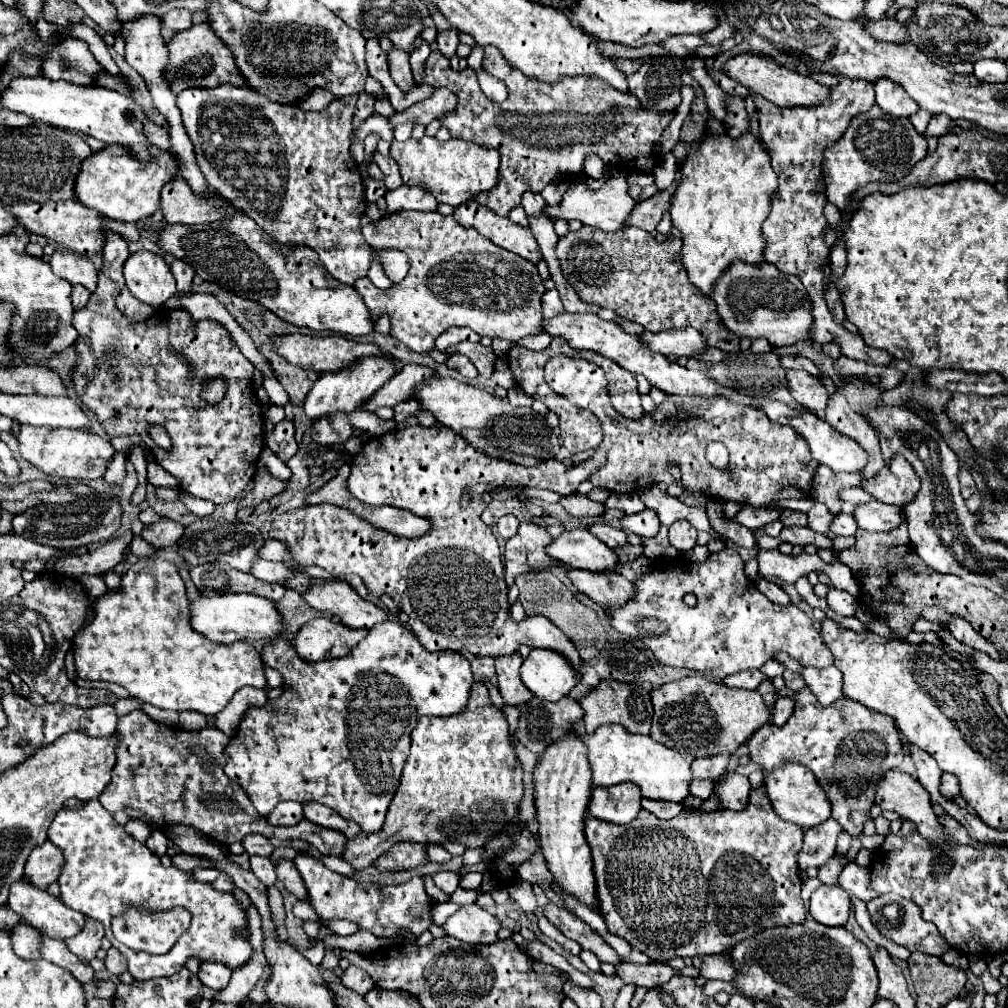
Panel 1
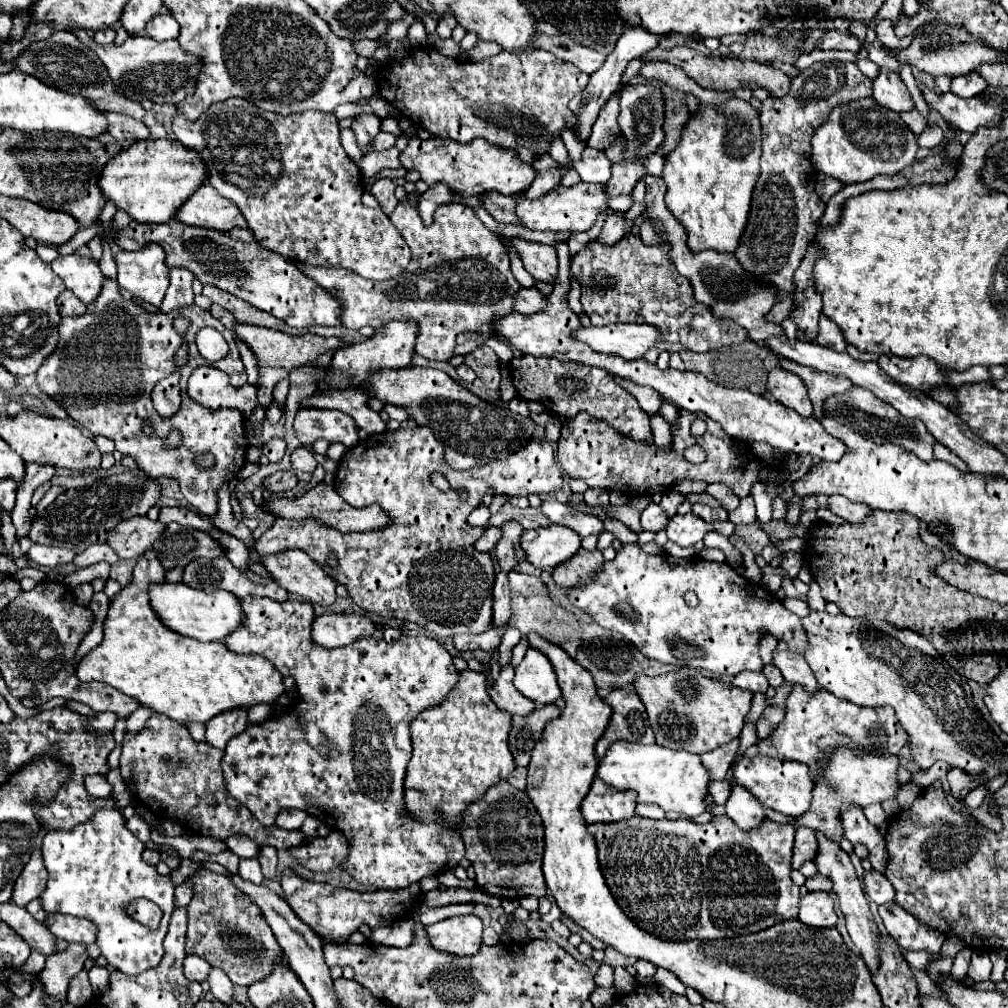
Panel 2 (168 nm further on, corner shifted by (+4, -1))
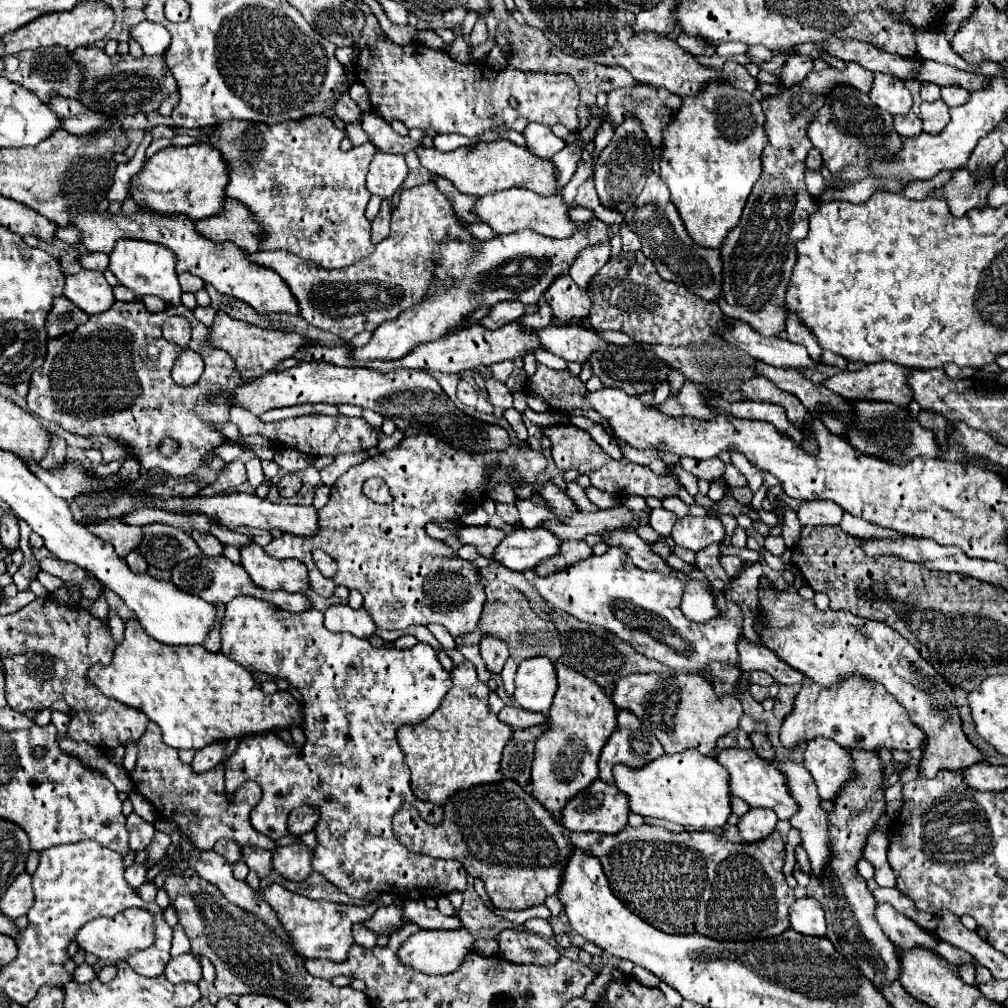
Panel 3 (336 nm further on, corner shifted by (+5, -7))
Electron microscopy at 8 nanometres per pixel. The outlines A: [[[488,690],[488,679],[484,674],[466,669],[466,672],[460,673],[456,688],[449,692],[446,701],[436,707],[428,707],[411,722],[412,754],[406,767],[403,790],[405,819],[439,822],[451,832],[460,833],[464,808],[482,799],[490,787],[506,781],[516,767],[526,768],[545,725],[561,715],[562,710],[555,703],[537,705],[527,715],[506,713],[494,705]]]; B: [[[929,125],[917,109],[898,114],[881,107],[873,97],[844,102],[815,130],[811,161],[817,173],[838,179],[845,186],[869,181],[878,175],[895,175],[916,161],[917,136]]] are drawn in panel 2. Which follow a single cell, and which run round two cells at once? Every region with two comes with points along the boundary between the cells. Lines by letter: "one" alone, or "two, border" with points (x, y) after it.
A: two, border (512, 714), (510, 728), (507, 733), (507, 742), (516, 766)
B: two, border (900, 114), (901, 120), (916, 136)

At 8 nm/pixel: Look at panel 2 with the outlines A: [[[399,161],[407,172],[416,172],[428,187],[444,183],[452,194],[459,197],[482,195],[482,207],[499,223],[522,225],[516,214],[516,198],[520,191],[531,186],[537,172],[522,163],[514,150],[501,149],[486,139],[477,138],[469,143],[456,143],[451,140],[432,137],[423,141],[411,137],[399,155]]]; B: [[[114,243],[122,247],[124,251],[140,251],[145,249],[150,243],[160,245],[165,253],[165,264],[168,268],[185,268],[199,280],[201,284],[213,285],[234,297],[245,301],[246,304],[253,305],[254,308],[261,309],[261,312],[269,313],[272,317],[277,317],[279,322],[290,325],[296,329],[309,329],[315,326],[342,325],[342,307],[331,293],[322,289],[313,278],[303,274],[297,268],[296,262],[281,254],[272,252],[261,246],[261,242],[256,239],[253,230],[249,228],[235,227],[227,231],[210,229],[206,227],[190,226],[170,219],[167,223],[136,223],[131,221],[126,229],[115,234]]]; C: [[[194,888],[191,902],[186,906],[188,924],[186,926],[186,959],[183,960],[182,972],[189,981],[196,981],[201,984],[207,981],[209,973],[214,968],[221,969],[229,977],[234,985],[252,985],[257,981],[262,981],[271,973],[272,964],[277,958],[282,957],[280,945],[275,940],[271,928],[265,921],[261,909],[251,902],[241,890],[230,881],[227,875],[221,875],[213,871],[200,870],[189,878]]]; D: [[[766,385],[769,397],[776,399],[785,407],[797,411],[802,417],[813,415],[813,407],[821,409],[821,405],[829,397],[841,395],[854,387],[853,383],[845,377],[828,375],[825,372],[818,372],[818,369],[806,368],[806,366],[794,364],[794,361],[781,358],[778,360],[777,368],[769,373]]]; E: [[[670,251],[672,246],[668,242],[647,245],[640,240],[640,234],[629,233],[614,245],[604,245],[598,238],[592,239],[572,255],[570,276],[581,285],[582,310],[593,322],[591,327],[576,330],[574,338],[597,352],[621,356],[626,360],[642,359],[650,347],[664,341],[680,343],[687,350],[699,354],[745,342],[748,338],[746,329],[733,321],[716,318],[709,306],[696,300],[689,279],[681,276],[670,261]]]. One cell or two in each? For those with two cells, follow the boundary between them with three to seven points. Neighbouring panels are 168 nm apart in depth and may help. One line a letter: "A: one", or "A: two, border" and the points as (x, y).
A: two, border (482, 195), (487, 191), (497, 191), (502, 194), (516, 196)
B: one
C: two, border (186, 956), (188, 954), (200, 956), (213, 968)
D: two, border (778, 366), (787, 371), (794, 372), (800, 378), (813, 406)
E: two, border (592, 326), (619, 322), (652, 324), (662, 331), (664, 340)

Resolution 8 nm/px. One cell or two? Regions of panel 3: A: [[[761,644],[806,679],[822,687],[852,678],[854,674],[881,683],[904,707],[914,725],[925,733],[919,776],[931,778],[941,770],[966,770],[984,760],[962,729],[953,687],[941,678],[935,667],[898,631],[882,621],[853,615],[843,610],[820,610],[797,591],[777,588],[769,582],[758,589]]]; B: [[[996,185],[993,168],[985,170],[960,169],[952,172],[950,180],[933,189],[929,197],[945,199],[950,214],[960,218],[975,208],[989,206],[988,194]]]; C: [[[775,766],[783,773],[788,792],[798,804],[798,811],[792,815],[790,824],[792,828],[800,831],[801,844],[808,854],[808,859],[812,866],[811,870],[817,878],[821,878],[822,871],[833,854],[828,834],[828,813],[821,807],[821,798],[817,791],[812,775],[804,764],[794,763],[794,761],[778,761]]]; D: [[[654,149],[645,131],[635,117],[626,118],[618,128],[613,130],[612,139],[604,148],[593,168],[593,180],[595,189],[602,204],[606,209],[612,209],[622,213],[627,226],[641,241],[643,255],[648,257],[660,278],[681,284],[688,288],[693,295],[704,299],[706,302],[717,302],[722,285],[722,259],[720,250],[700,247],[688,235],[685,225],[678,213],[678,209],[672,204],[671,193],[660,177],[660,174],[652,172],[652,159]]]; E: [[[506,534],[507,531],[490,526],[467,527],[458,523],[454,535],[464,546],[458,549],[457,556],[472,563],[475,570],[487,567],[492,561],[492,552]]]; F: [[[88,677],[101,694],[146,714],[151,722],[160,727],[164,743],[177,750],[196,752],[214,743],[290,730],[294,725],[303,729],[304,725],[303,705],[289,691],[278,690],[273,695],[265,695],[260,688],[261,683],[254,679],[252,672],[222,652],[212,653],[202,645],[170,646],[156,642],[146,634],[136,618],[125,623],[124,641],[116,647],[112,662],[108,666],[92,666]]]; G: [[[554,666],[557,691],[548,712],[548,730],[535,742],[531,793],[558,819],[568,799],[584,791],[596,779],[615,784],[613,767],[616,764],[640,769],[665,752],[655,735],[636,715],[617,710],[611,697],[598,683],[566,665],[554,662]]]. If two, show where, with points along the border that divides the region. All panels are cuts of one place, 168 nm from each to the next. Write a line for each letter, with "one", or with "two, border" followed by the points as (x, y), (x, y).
A: one
B: one
C: one
D: two, border (652, 173), (645, 179), (643, 187), (635, 200), (623, 214)
E: two, border (464, 545), (472, 545), (484, 557), (491, 560)
F: one
G: two, border (618, 711), (616, 713), (615, 729), (601, 748), (597, 761), (599, 778)

